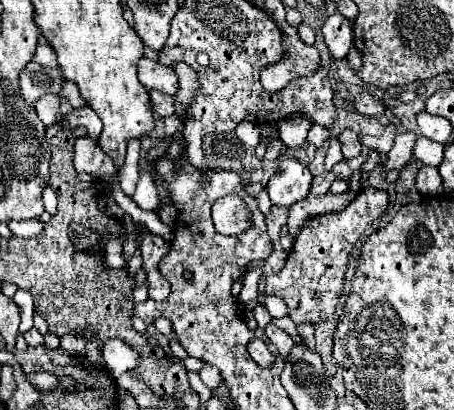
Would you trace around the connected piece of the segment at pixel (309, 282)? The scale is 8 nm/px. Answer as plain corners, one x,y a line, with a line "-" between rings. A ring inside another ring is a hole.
370,186
360,190
354,202
346,206
342,212
312,216
296,236
292,252
282,272
266,278
266,294
280,296
286,302
288,314
296,324
318,324
330,318
336,310
338,296
342,292
342,278
346,272
350,250
364,234
364,230
372,224
372,216
380,216
386,210
386,206
388,194
-
378,208
382,208
382,212
378,212

